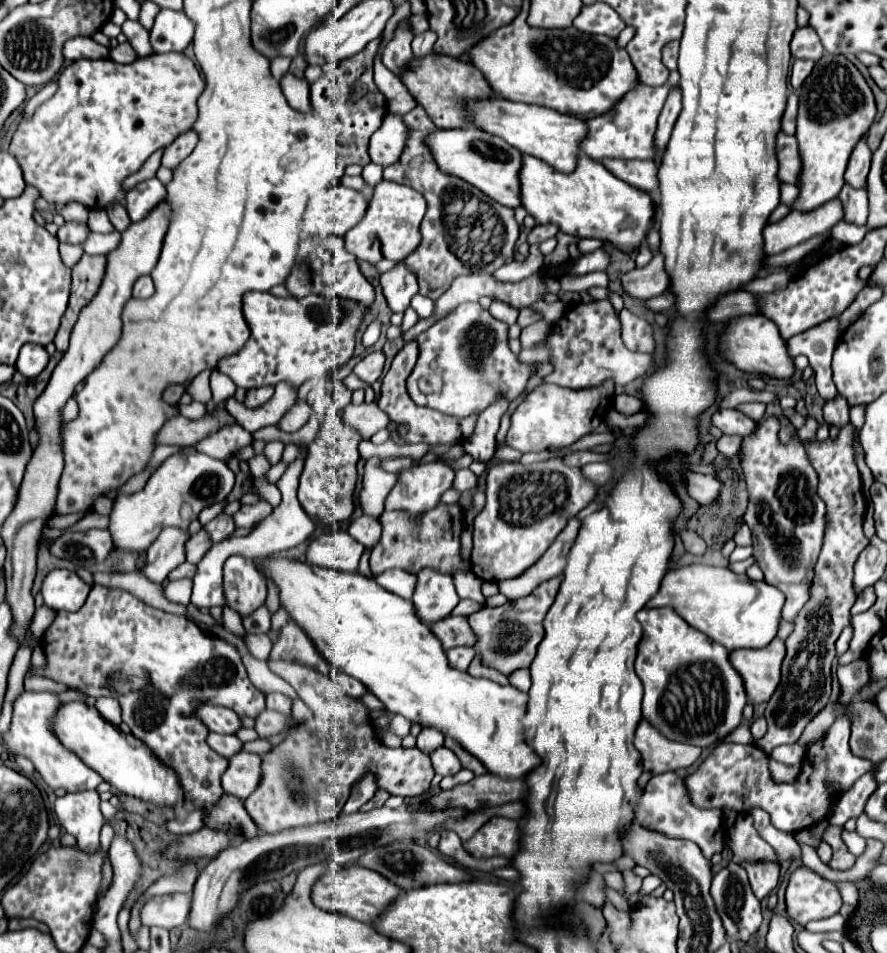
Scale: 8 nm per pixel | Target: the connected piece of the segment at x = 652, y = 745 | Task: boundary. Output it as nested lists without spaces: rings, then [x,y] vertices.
[[[641,719],[635,731],[635,747],[641,753],[643,767],[645,767],[641,779],[638,779],[641,790],[651,777],[659,773],[667,773],[667,771],[689,769],[701,755],[699,747],[665,739],[645,719]]]

